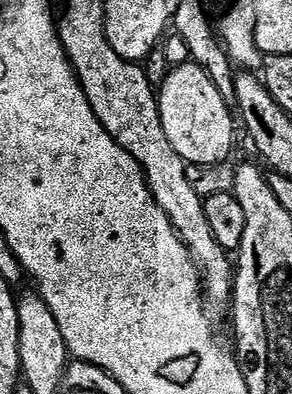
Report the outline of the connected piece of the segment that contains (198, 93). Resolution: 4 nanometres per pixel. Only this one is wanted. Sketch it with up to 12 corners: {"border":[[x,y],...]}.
{"border":[[202,66],[169,68],[162,127],[188,165],[225,164],[238,133]]}

